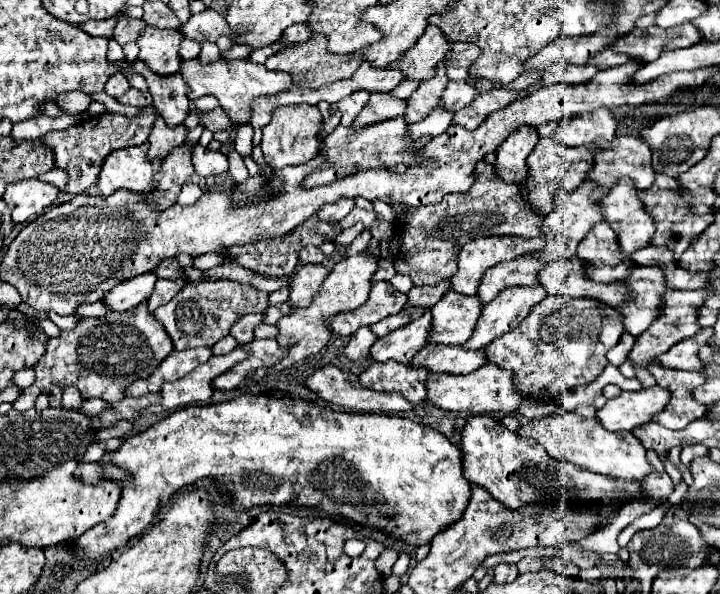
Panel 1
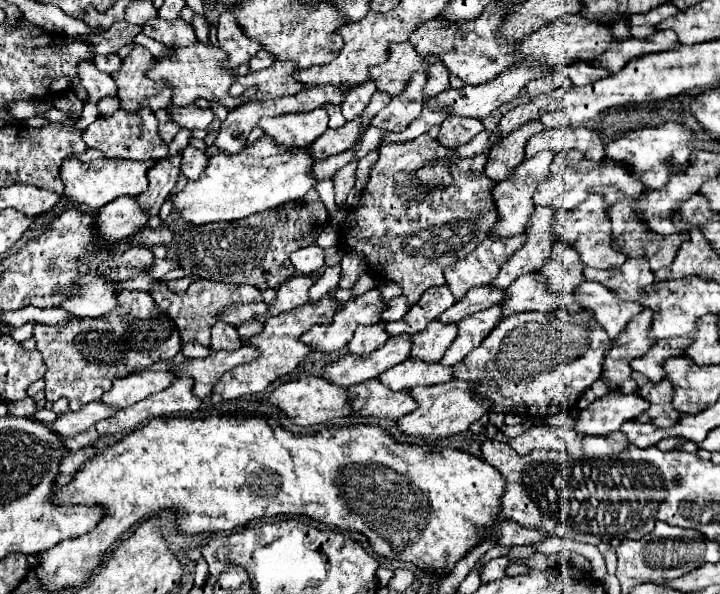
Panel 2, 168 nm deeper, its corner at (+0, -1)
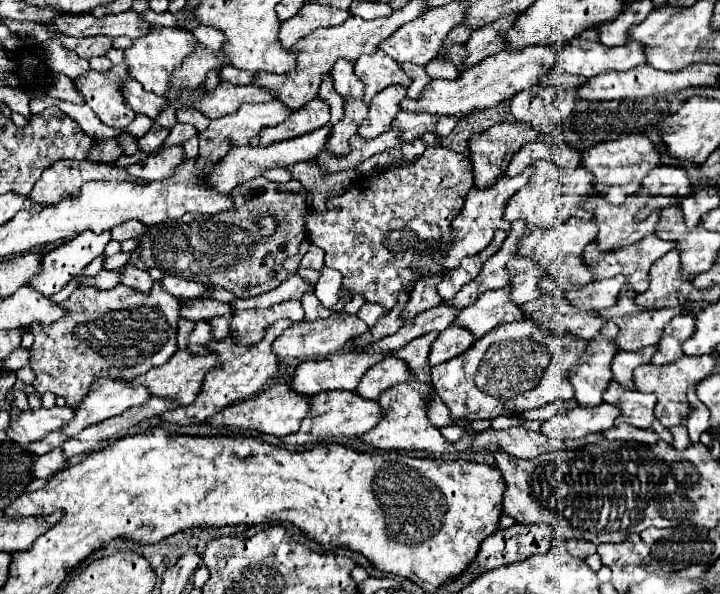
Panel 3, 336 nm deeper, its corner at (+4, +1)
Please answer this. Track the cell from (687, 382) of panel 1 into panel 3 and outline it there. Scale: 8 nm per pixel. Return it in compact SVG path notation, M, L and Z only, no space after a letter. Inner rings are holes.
M610 382L608 390L602 394L602 400L620 408L622 416L616 418L616 424L626 422L636 428L648 428L654 420L654 406L656 406L654 394L640 394L636 390L620 390L616 382Z

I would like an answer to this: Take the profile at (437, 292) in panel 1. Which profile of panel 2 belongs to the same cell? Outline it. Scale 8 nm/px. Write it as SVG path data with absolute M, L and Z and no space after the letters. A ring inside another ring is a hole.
M398 296L388 302L388 308L384 310L382 320L400 320L408 310L410 310L410 306L406 302L406 296Z

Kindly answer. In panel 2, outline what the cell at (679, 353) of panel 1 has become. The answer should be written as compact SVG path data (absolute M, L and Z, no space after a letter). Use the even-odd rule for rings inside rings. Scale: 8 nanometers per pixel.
M654 344L652 352L648 352L648 356L642 356L640 360L632 360L632 370L642 372L644 376L648 376L652 382L660 382L666 376L664 370L664 362L672 356L682 354L682 348L672 348L672 346L664 346L664 344Z

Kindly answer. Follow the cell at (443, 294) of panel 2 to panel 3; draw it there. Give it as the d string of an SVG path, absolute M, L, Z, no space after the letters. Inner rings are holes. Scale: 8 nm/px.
M426 276L422 278L420 282L416 282L414 290L410 292L410 302L404 310L404 320L428 310L428 308L434 308L442 302L440 294L436 292L436 284L438 284L440 276Z

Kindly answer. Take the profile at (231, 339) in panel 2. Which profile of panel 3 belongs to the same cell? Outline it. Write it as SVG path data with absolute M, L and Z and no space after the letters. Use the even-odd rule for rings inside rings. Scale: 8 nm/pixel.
M196 322L196 328L192 330L188 338L188 352L190 354L206 354L208 352L208 340L212 340L212 330L208 322Z

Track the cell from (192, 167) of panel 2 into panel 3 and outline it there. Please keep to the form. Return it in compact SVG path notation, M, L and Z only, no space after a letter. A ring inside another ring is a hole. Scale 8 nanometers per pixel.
M172 146L164 148L158 154L150 154L144 160L128 166L128 174L134 180L160 180L172 176L172 172L182 164L184 160L184 148L182 146Z

